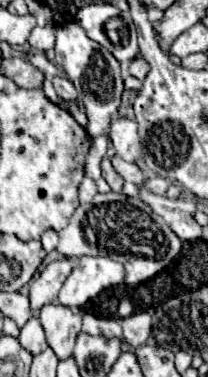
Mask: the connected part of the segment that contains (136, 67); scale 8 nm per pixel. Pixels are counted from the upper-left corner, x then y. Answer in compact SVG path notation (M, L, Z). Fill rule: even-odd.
M136 57L132 63L130 63L130 75L134 75L134 77L138 77L138 79L144 79L146 75L148 75L148 63L142 59L142 57Z

